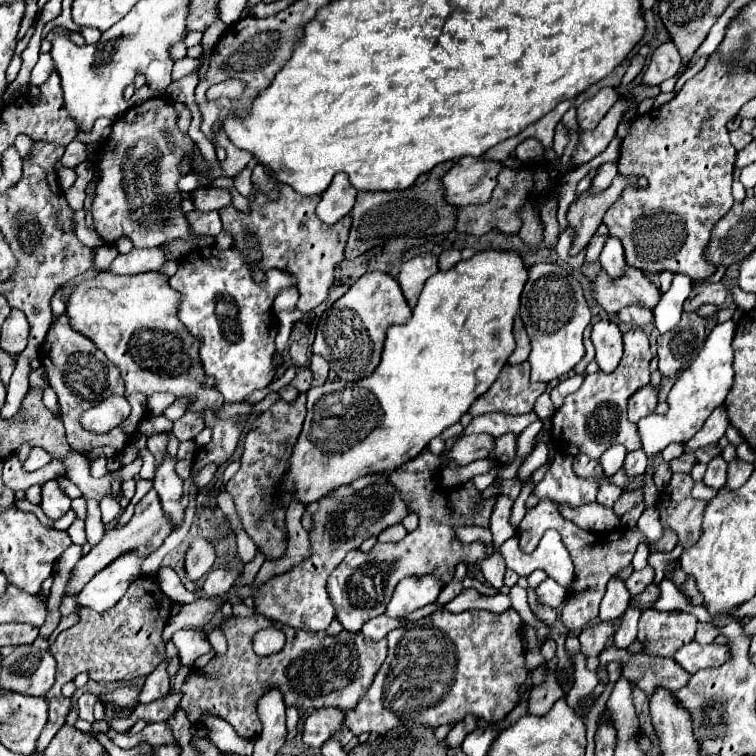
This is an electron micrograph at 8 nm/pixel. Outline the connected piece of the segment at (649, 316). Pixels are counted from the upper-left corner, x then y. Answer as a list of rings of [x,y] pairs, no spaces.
[[[625,307],[619,317],[629,327],[645,327],[653,323],[653,313],[647,307]]]

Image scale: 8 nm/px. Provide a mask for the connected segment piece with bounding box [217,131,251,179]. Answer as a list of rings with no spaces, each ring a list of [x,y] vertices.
[[[221,131],[219,137],[217,137],[217,145],[221,145],[225,151],[227,151],[227,157],[225,161],[221,163],[221,169],[223,169],[223,177],[231,177],[235,179],[245,167],[247,163],[251,161],[251,155],[247,151],[241,151],[237,147],[233,147],[233,143],[229,143],[227,135]]]

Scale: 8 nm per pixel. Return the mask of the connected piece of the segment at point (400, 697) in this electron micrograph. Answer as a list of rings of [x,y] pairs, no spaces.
[[[443,609],[417,621],[407,619],[405,625],[389,631],[389,655],[379,667],[371,687],[361,697],[361,701],[345,713],[345,725],[355,737],[359,737],[367,731],[383,735],[389,729],[409,721],[439,727],[453,721],[461,721],[469,713],[489,723],[501,721],[521,701],[517,687],[527,679],[523,655],[525,647],[521,635],[523,623],[515,609],[509,609],[501,615],[477,609],[455,615]]]

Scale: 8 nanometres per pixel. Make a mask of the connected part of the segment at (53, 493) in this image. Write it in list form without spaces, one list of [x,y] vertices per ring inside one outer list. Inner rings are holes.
[[[49,481],[43,485],[41,509],[51,521],[57,521],[59,517],[63,517],[71,509],[71,499],[61,491],[57,481]]]

